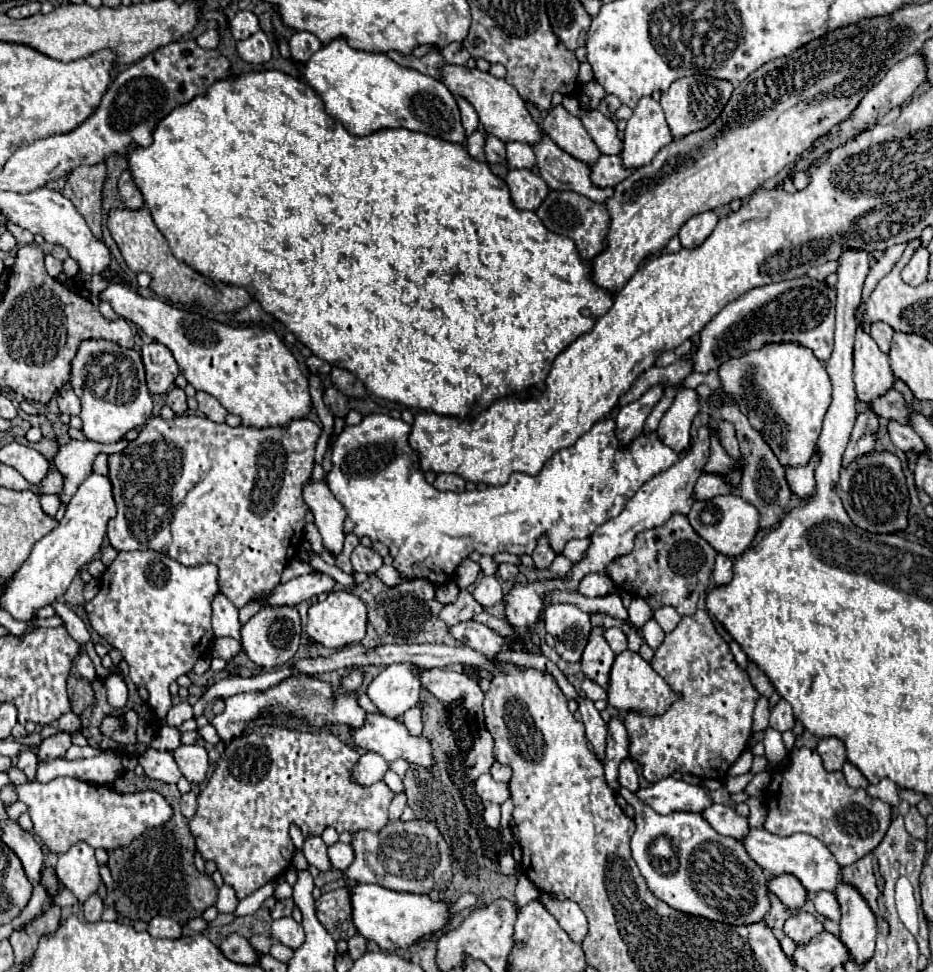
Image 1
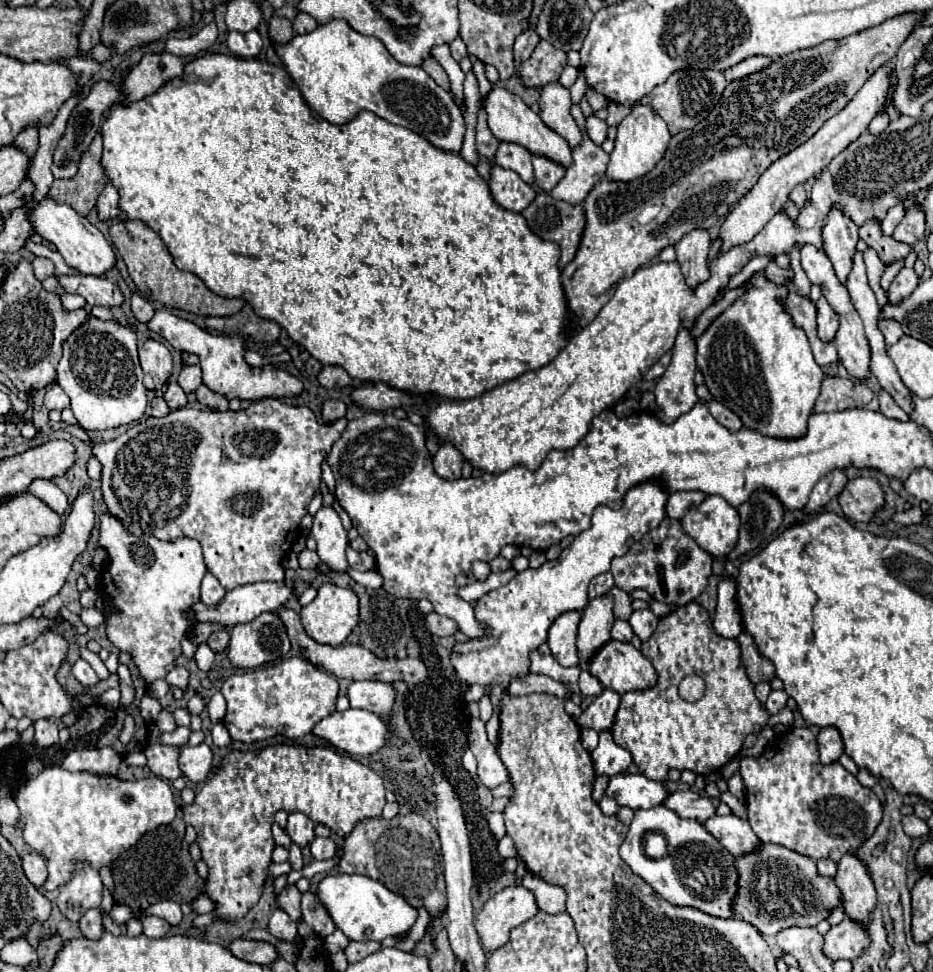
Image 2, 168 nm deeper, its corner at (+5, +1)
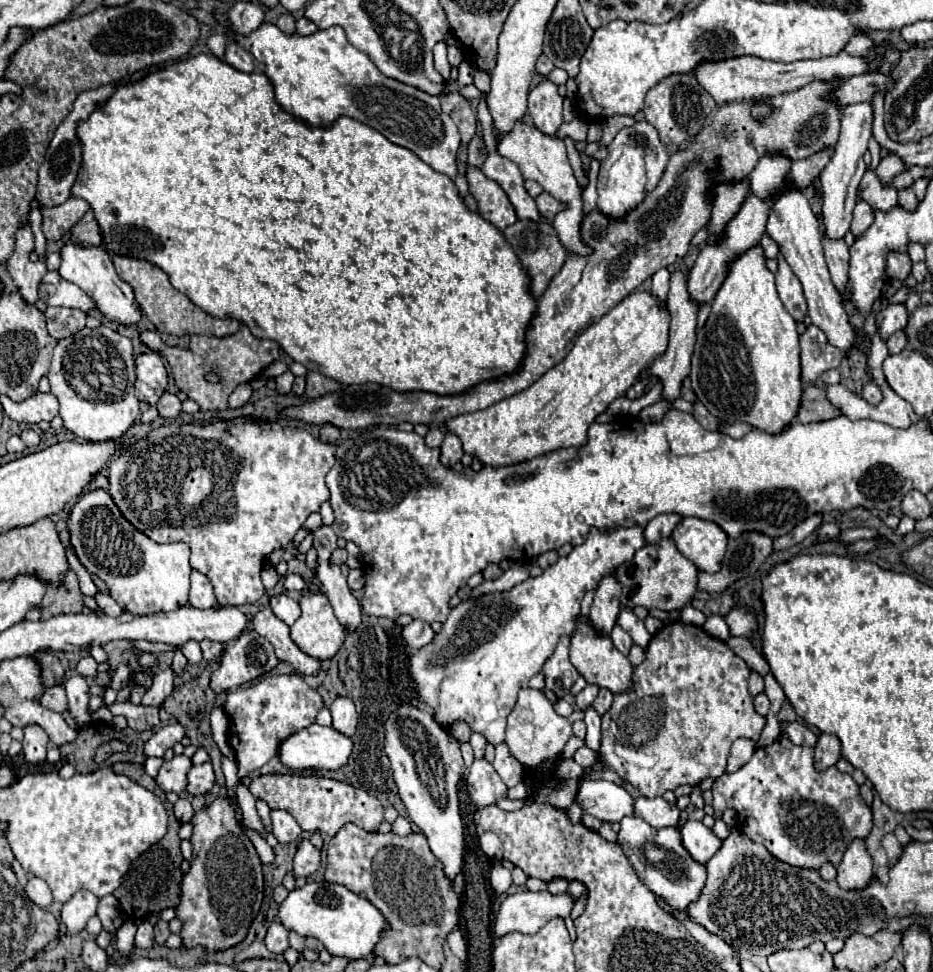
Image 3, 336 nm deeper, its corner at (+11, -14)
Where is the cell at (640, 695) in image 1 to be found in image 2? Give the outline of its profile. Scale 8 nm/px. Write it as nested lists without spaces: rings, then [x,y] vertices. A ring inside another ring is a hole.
[[[609,641],[597,651],[587,669],[605,689],[619,695],[629,691],[645,691],[657,683],[657,673],[651,661],[645,659],[631,643]]]

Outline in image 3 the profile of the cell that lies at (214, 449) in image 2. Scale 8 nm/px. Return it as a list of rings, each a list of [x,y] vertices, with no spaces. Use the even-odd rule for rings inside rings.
[[[235,418],[227,424],[219,422],[219,424],[211,424],[211,426],[201,426],[197,422],[193,422],[193,424],[171,422],[171,424],[165,424],[157,430],[151,430],[145,438],[131,444],[125,452],[121,452],[117,458],[113,458],[109,462],[109,494],[117,502],[123,516],[137,530],[147,534],[151,540],[161,542],[161,544],[163,542],[179,542],[179,540],[187,542],[191,546],[191,566],[197,568],[199,572],[203,572],[211,580],[211,584],[215,586],[215,598],[219,604],[231,604],[231,606],[239,606],[245,602],[255,604],[265,594],[265,588],[261,582],[261,568],[265,564],[265,558],[275,548],[289,544],[293,540],[293,536],[297,534],[297,530],[307,520],[307,516],[313,512],[319,512],[319,506],[325,500],[329,500],[329,488],[325,484],[325,476],[335,464],[335,448],[337,448],[337,444],[325,444],[325,442],[313,438],[303,428],[287,428],[287,426],[281,426],[279,422],[259,424],[259,422],[243,422],[239,418]]]

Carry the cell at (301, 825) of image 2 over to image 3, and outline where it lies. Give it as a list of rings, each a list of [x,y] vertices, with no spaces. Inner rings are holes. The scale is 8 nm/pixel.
[[[271,810],[271,826],[273,826],[275,838],[281,844],[293,842],[301,834],[299,824],[295,822],[295,818],[287,810]]]

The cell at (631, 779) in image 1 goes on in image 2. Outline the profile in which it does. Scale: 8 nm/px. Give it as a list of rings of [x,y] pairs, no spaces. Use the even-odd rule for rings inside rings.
[[[611,731],[599,733],[599,745],[591,753],[591,759],[595,773],[609,777],[613,777],[613,773],[625,773],[631,765],[631,753],[613,741]]]

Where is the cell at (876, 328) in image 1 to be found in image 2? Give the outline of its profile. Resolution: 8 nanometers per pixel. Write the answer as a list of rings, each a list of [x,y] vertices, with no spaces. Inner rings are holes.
[[[883,319],[883,321],[881,321],[881,333],[883,333],[887,345],[897,343],[897,341],[901,339],[901,335],[903,335],[901,325],[895,323],[895,321],[891,321],[891,319]]]

